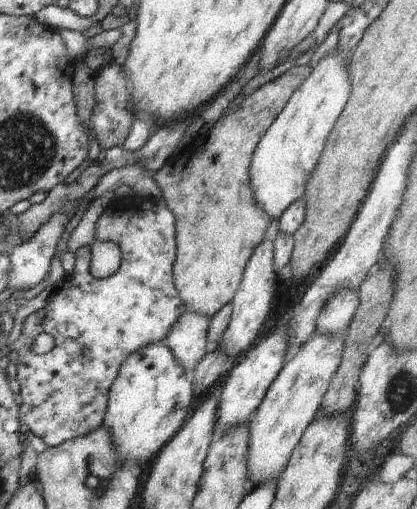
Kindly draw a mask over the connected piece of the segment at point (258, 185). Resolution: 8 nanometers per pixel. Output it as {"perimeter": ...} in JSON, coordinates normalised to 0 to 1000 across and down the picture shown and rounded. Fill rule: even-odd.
{"perimeter":[[[799,98],[748,134],[734,159],[695,191],[662,238],[638,255],[609,295],[600,326],[600,371],[614,403],[667,430],[688,407],[727,391],[734,360],[772,308],[782,273],[839,194],[835,118]]]}

